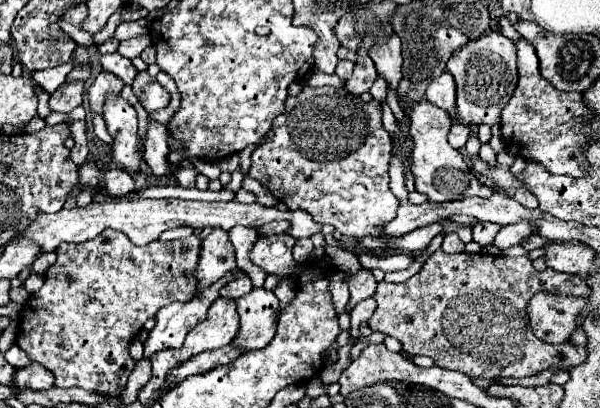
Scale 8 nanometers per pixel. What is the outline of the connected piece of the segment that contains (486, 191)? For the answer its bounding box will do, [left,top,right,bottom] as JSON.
[407,99,495,203]

